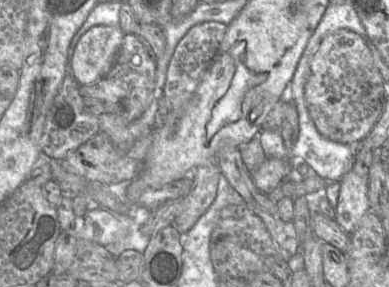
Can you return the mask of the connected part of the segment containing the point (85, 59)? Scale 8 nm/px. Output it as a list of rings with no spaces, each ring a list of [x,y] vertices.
[[[95,25],[80,37],[70,60],[72,76],[80,85],[94,83],[109,72],[124,34],[120,26]]]

